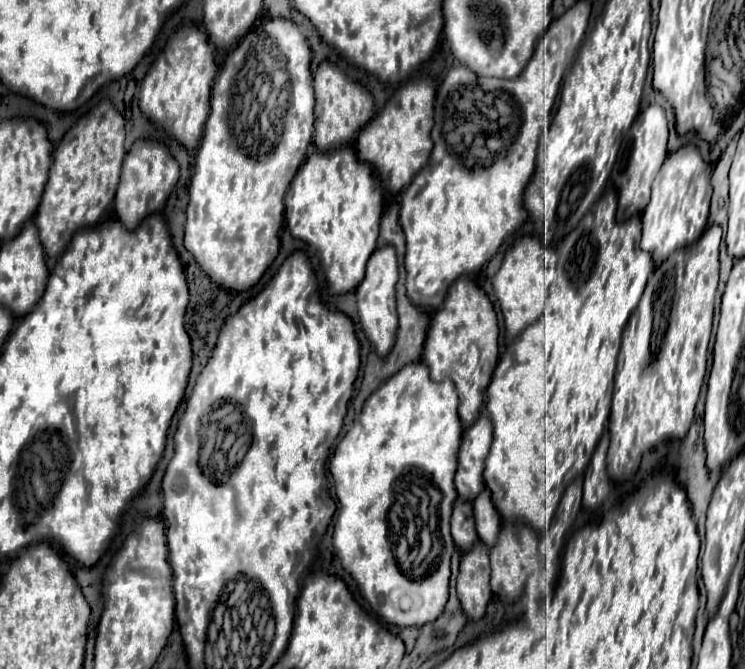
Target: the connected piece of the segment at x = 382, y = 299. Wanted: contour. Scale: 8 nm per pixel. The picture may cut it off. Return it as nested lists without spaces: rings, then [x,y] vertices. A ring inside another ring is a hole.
[[[387,244],[383,248],[377,248],[373,252],[373,256],[367,262],[367,270],[365,270],[365,278],[363,282],[357,286],[357,308],[359,308],[359,316],[361,316],[361,324],[363,330],[367,334],[367,338],[371,340],[371,344],[375,346],[377,354],[385,356],[393,344],[395,344],[395,334],[397,334],[397,310],[395,310],[395,284],[399,280],[399,272],[397,272],[397,252],[395,246]]]

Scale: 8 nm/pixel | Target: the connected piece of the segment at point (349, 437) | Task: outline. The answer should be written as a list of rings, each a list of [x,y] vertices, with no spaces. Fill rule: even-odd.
[[[423,362],[405,364],[367,398],[355,426],[337,444],[329,464],[339,500],[333,532],[337,556],[343,568],[357,580],[369,606],[397,626],[433,622],[449,598],[449,560],[455,548],[449,518],[453,500],[457,498],[453,472],[457,468],[457,448],[463,434],[457,406],[459,398],[453,382],[431,382],[429,368]]]

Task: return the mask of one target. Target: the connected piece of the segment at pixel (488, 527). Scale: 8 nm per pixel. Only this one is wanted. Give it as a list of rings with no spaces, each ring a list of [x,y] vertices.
[[[483,488],[481,496],[477,496],[477,500],[473,500],[473,514],[475,514],[477,534],[479,534],[481,542],[491,548],[495,544],[497,532],[501,528],[501,514],[497,512],[497,508],[493,508],[493,500],[491,500],[487,488]]]

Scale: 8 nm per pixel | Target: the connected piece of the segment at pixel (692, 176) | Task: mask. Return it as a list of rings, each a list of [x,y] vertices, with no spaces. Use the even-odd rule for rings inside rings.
[[[685,144],[675,152],[669,152],[665,164],[661,166],[647,208],[641,214],[643,238],[641,248],[647,250],[655,264],[661,264],[671,252],[693,244],[707,226],[709,200],[711,200],[711,168],[701,158],[697,146]]]

